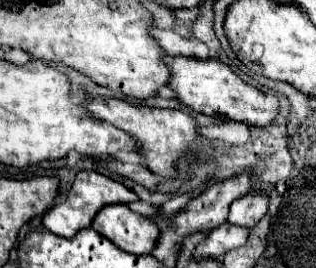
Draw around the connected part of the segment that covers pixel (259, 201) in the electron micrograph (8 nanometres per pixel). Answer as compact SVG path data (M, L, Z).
M249 193L249 195L245 195L245 197L231 203L227 223L251 229L267 213L267 205L269 205L269 199L265 195Z

